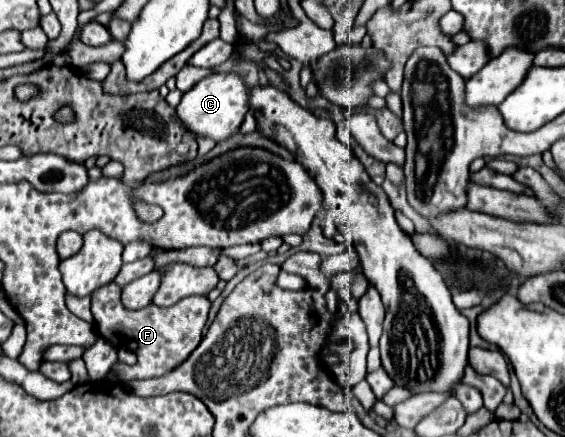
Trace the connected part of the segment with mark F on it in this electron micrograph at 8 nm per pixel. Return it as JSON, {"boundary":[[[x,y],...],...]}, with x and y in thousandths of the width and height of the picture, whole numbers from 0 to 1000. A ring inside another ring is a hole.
{"boundary":[[[195,645],[184,659],[173,659],[163,673],[163,705],[166,705],[166,737],[173,746],[173,764],[191,778],[205,796],[223,796],[244,815],[244,833],[223,847],[205,851],[212,874],[230,874],[237,865],[273,865],[287,860],[297,847],[322,833],[340,801],[358,778],[358,751],[368,732],[372,686],[365,677],[333,677],[308,696],[304,705],[276,705],[273,696],[251,709],[219,709],[212,696],[212,654]]]}

